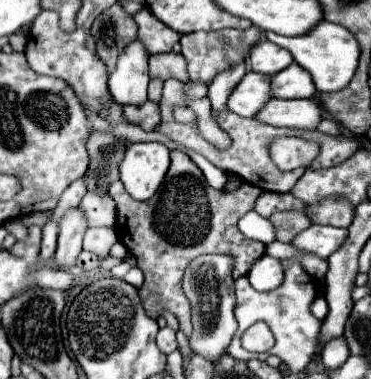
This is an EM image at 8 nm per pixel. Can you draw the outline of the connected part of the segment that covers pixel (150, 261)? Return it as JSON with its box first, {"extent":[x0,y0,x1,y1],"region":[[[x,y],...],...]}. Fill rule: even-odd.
{"extent":[110,149,266,335],"region":[[[176,149],[170,151],[170,159],[172,159],[172,163],[170,163],[170,169],[166,173],[166,179],[164,179],[162,187],[148,201],[132,199],[126,193],[126,189],[124,189],[124,185],[120,181],[114,181],[110,185],[110,195],[116,201],[116,225],[114,225],[114,231],[116,231],[118,239],[128,247],[128,251],[134,253],[134,257],[138,261],[138,267],[144,271],[144,283],[142,283],[142,289],[140,289],[140,299],[142,299],[142,305],[144,305],[148,317],[158,319],[160,311],[170,311],[170,313],[176,315],[184,335],[190,335],[190,305],[188,305],[188,299],[182,293],[182,285],[180,285],[184,269],[198,255],[226,253],[235,258],[232,271],[234,279],[249,272],[252,263],[264,255],[266,245],[260,243],[260,241],[252,241],[252,239],[244,237],[238,231],[236,223],[238,223],[238,219],[242,215],[246,215],[248,211],[254,209],[254,203],[256,203],[258,195],[262,193],[262,189],[258,189],[252,183],[244,181],[236,191],[224,191],[224,189],[218,191],[218,189],[214,189],[214,187],[210,187],[206,183],[206,179],[202,175],[202,171],[198,169],[198,165],[184,151],[176,151]]]}

